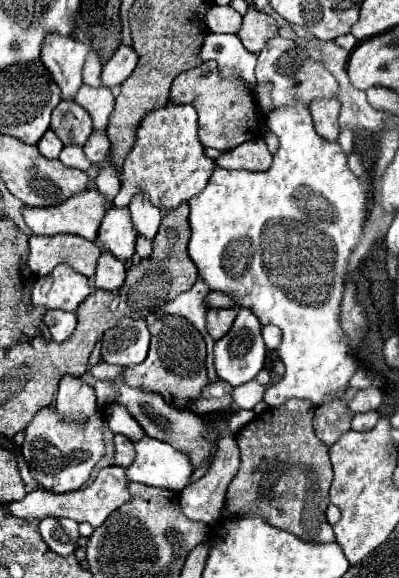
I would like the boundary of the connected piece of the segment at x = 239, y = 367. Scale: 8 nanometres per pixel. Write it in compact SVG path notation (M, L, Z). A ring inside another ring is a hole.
M240 309L230 331L222 339L218 339L214 345L216 373L220 379L224 379L236 387L246 381L252 381L262 371L264 361L266 361L266 345L262 339L262 325L248 309Z

